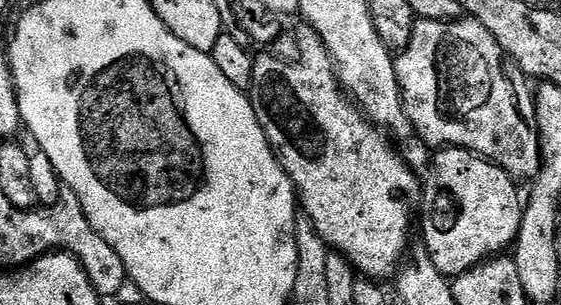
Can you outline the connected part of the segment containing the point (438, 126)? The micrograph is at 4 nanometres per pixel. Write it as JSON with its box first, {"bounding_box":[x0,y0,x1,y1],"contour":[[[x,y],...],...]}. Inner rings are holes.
{"bounding_box":[396,19,540,179],"contour":[[[471,19],[459,21],[417,20],[409,45],[399,50],[396,78],[400,94],[404,96],[404,109],[414,133],[428,145],[469,149],[487,161],[502,167],[514,179],[534,179],[540,170],[540,132],[536,126],[536,98],[528,90],[529,78],[498,47],[494,35]]]}

